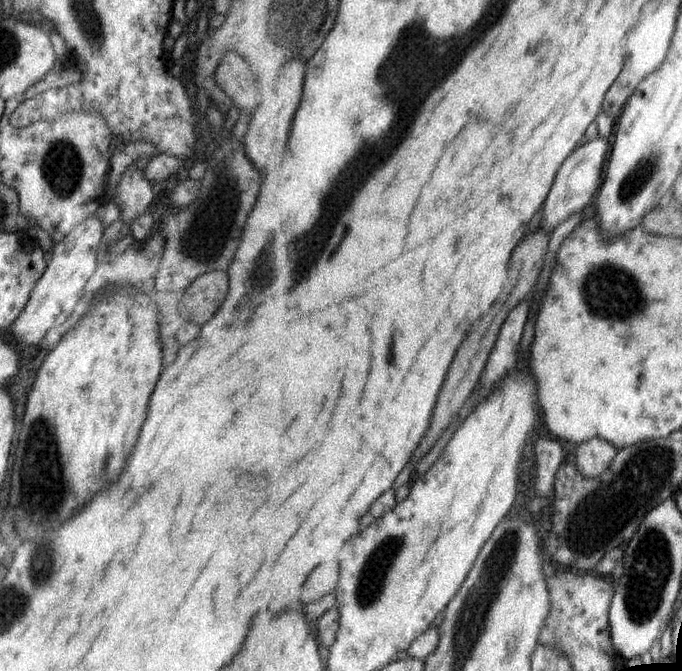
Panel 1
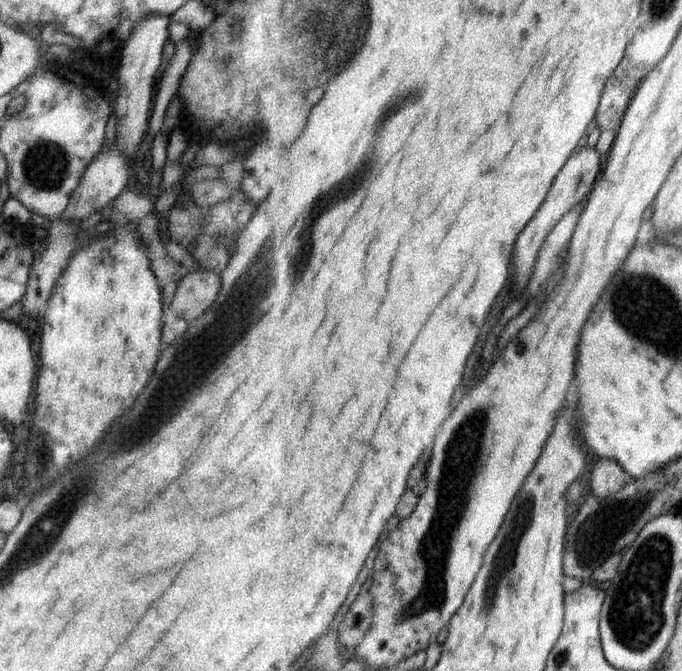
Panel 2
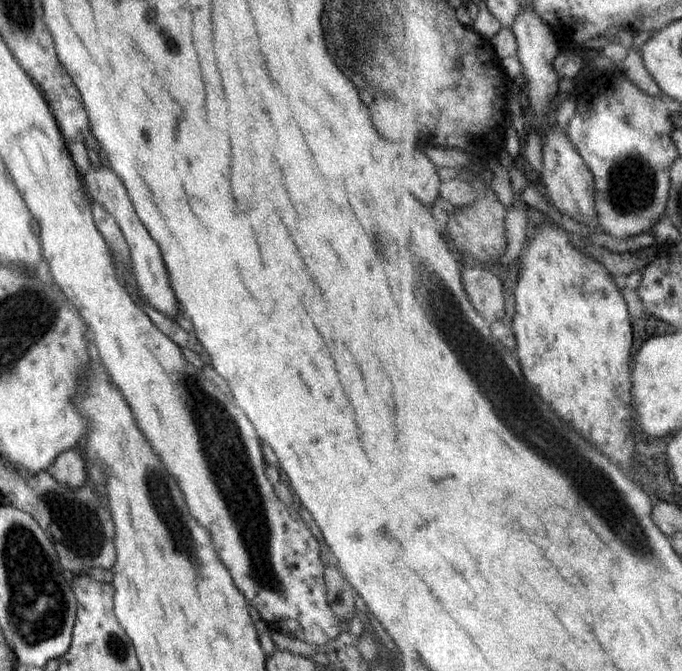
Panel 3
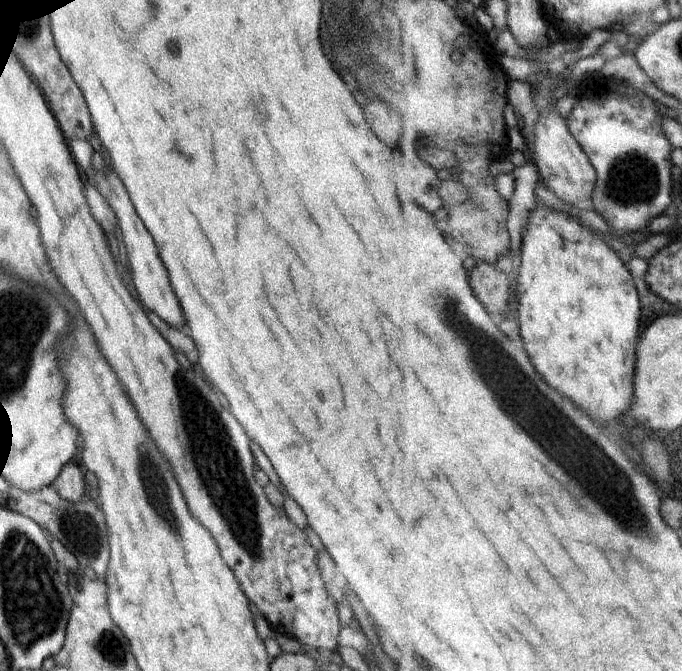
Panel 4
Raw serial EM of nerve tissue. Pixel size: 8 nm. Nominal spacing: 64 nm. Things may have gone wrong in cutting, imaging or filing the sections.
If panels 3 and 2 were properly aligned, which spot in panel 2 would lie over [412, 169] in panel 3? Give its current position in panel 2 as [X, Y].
[269, 170]

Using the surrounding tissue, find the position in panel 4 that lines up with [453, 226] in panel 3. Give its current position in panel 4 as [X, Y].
[458, 228]

